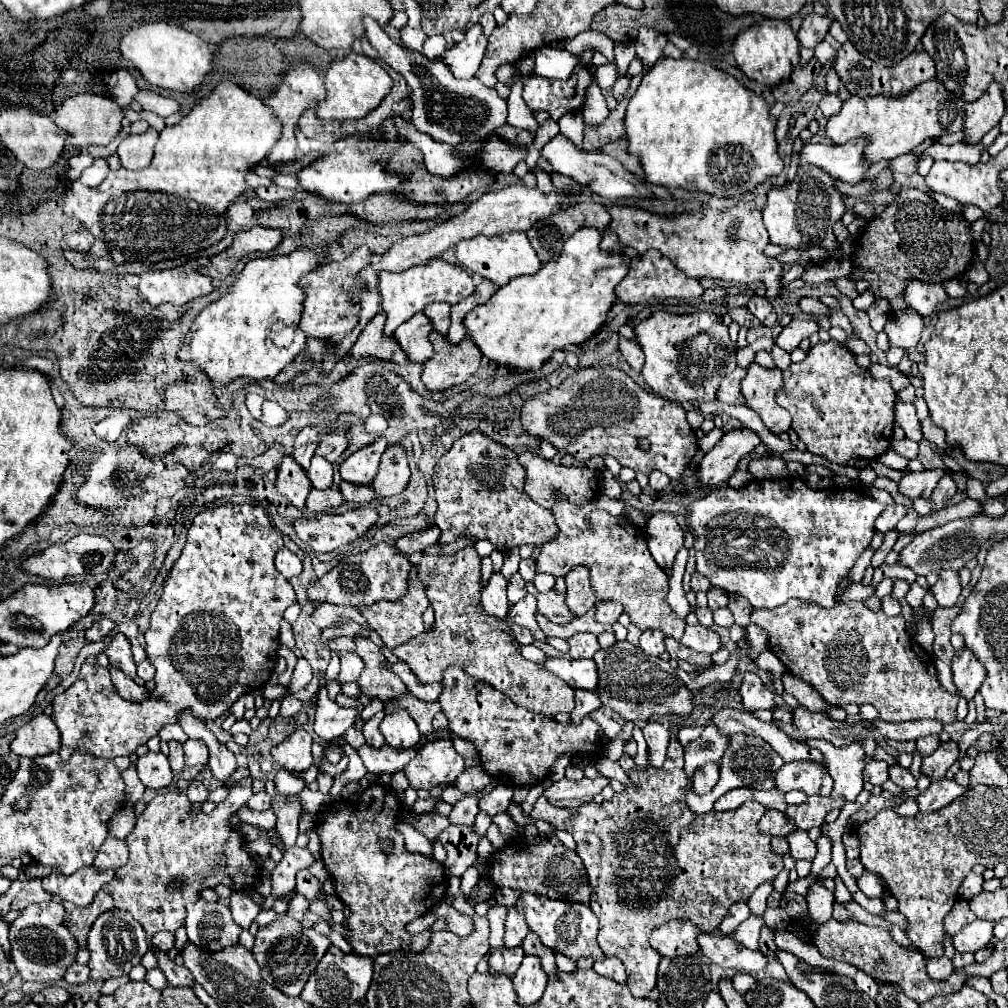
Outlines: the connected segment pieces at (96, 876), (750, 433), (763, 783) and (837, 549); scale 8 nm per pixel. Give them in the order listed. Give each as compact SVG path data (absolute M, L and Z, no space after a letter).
M82 866L70 876L64 876L60 870L52 870L52 874L42 878L42 888L50 894L56 894L60 900L68 900L76 906L86 906L112 878L114 868L96 870L94 866Z
M734 428L722 436L722 440L710 450L700 464L698 478L706 486L716 486L728 480L736 472L736 464L746 458L754 448L762 444L762 438L750 428Z
M734 734L730 738L730 746L726 750L726 754L722 756L722 762L720 762L720 780L718 784L714 786L712 792L708 794L688 794L688 806L692 812L696 814L706 814L712 810L714 802L734 790L734 788L756 788L756 790L772 790L774 788L774 778L776 778L776 772L780 770L782 766L782 758L778 754L774 754L774 750L770 748L770 744L766 744L762 738L758 736L748 736L748 734Z
M788 476L782 480L752 480L740 490L730 486L712 490L708 496L688 504L686 526L696 538L696 572L706 576L712 586L748 598L754 608L772 610L790 598L816 602L820 606L834 606L834 594L840 578L848 574L862 550L872 542L876 532L874 522L884 510L886 504L880 504L862 490L812 490L802 478Z

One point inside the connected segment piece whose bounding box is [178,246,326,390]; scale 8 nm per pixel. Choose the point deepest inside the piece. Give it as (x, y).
(252, 331)

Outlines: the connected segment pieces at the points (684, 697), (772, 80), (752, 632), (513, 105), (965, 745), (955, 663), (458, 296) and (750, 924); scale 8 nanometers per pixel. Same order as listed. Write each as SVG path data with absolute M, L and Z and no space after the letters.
M628 640L616 642L606 650L598 650L594 654L598 664L598 696L604 706L616 710L622 718L632 720L636 726L644 726L646 720L664 714L680 714L688 716L692 712L692 692L684 686L684 682L676 676L674 668L656 658L642 654L640 648L630 644Z
M766 18L758 24L752 24L744 32L740 32L734 40L732 54L736 58L738 68L748 78L752 78L760 84L768 84L768 86L774 86L774 84L782 82L784 78L788 78L792 68L800 62L798 40L790 28L790 22L788 20L774 20L774 18Z
M750 624L748 628L748 640L750 640L751 654L749 659L755 663L756 656L764 650L768 650L768 632L756 624Z
M532 72L528 74L522 74L514 86L512 86L512 92L508 96L508 124L516 126L518 130L536 130L538 128L538 122L534 120L532 116L532 110L526 106L524 98L522 98L522 86L524 82L530 78Z
M968 730L968 732L960 738L960 742L958 742L958 744L960 744L960 750L962 750L962 752L966 752L970 746L974 746L974 744L978 742L978 738L980 738L980 736L982 736L982 734L980 734L980 730Z
M962 648L952 658L952 674L954 674L952 680L960 696L972 700L986 678L986 668L980 664L980 660L974 656L972 650Z
M434 258L422 266L412 266L410 270L398 272L398 274L382 270L382 272L378 272L378 286L380 286L380 294L382 294L384 312L388 314L386 328L384 328L386 334L394 332L402 322L410 320L416 312L424 310L430 302L458 304L474 292L474 282L472 282L470 274L462 266L450 264L440 258Z
M750 912L750 916L738 926L736 932L728 934L732 940L742 942L746 948L756 948L758 950L758 938L760 938L760 930L764 926L764 918L760 914Z

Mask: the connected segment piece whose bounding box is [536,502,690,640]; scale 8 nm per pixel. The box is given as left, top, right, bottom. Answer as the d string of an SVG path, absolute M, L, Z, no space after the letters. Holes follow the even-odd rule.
M556 502L552 508L556 518L558 534L542 546L538 556L538 572L548 572L552 576L566 576L572 566L584 564L590 568L590 582L596 590L596 598L600 600L618 600L624 606L624 612L630 614L630 620L640 628L658 628L664 634L672 634L672 638L680 640L686 628L682 618L688 616L690 604L684 596L682 576L688 560L688 550L682 548L676 554L670 578L668 592L668 574L662 570L648 550L643 530L626 520L624 516L610 516L606 510L590 506L570 506L570 502ZM668 604L672 606L668 606ZM678 616L680 618L678 618ZM672 630L672 632L670 632Z

